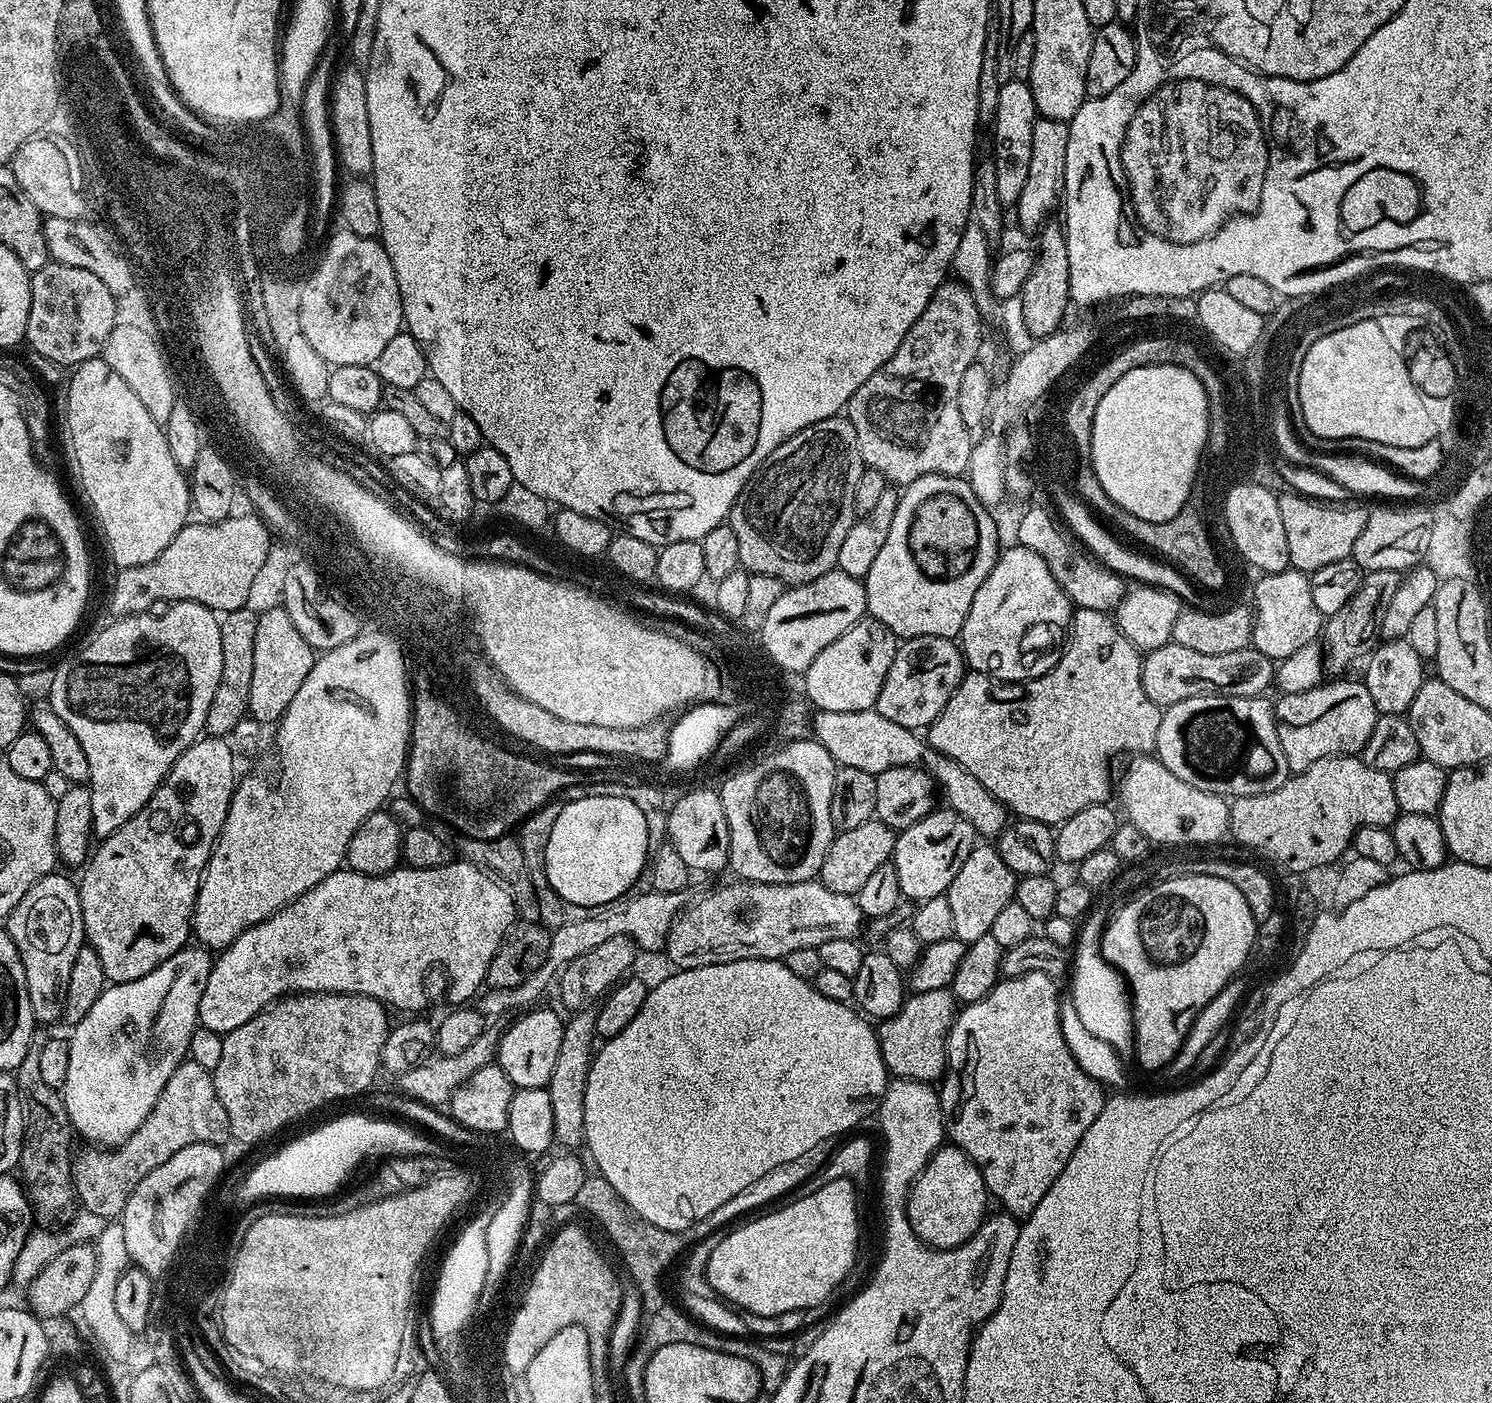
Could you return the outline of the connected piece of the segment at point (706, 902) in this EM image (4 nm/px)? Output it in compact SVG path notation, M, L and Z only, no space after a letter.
M733 879L733 884L724 884L696 901L689 903L677 916L668 931L666 953L676 963L677 969L698 968L702 964L725 964L731 960L779 960L783 961L794 950L820 949L830 938L856 940L860 923L866 920L856 896L834 894L826 890L819 879L793 884L763 884L757 880Z

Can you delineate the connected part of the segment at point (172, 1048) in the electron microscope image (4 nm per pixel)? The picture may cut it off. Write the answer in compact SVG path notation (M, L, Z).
M203 946L179 948L166 962L162 962L150 974L137 980L109 983L104 993L90 1006L86 1018L71 1029L68 1040L70 1070L62 1089L64 1105L75 1135L92 1146L111 1150L135 1134L158 1102L166 1082L178 1065L188 1056L190 1038L195 1034L200 1015L198 1002L202 990L206 990L206 978L212 969L213 953Z

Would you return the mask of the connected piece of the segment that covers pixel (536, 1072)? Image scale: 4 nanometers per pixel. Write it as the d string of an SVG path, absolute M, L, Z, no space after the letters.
M533 1007L517 1015L512 1029L501 1035L500 1044L496 1048L495 1063L500 1065L506 1078L510 1078L516 1088L547 1088L550 1074L554 1074L554 1061L558 1058L558 1050L562 1050L565 1021L560 1020L558 1013L540 1007Z

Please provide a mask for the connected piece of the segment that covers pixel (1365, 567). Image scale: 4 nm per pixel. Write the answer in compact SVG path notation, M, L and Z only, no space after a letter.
M1372 508L1368 521L1354 542L1351 559L1365 573L1378 570L1396 571L1401 574L1417 567L1427 557L1430 543L1432 514L1424 508Z

